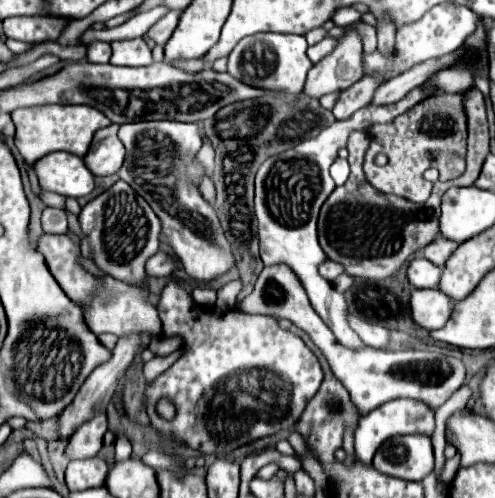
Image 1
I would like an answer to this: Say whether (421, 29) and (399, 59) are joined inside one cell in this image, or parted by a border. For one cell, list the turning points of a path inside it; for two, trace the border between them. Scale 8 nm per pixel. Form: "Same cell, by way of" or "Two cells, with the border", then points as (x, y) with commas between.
Same cell, by way of (409, 52)

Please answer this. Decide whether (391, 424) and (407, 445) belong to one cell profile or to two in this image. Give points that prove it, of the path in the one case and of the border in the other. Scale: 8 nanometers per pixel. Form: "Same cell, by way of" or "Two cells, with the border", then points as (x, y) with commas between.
Two cells, with the border (372, 463), (376, 450), (386, 440), (388, 440), (388, 438), (408, 434), (425, 434), (431, 436)

